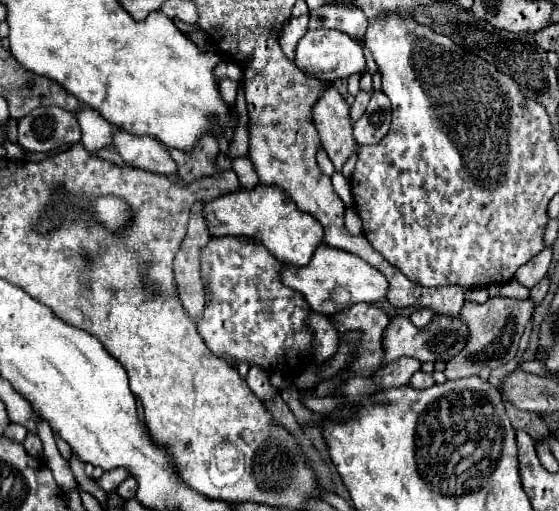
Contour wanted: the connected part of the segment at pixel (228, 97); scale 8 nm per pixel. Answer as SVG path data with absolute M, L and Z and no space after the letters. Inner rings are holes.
M229 78L223 79L219 83L219 91L223 100L227 104L234 104L237 97L237 90L238 90L238 82L233 81Z

